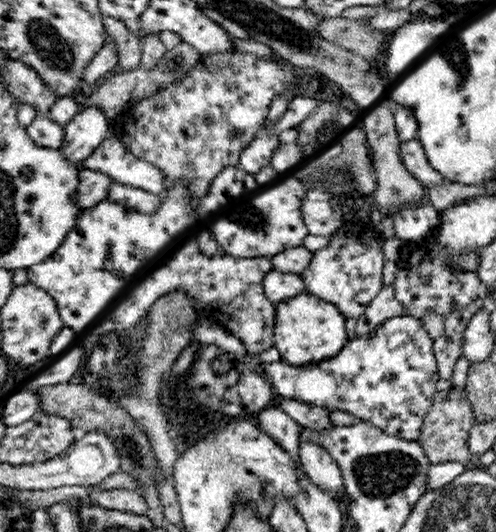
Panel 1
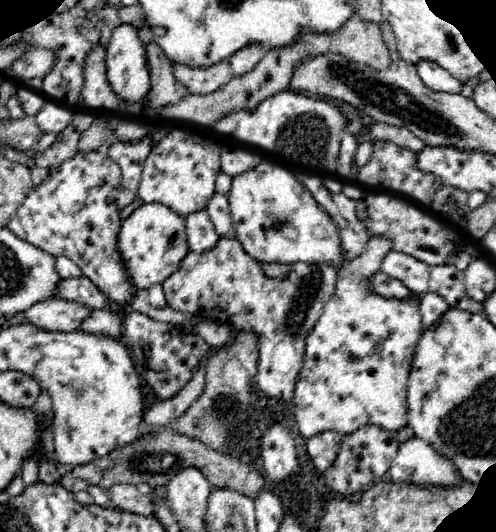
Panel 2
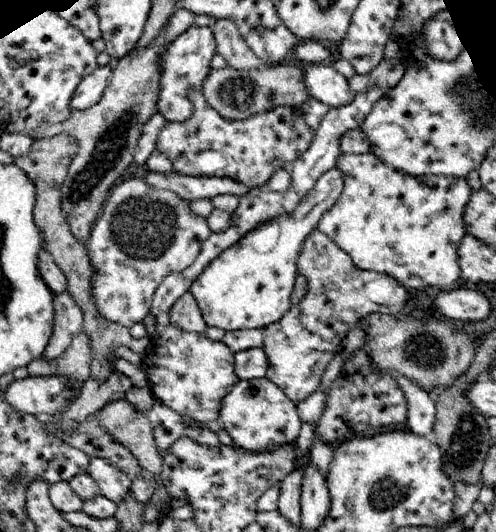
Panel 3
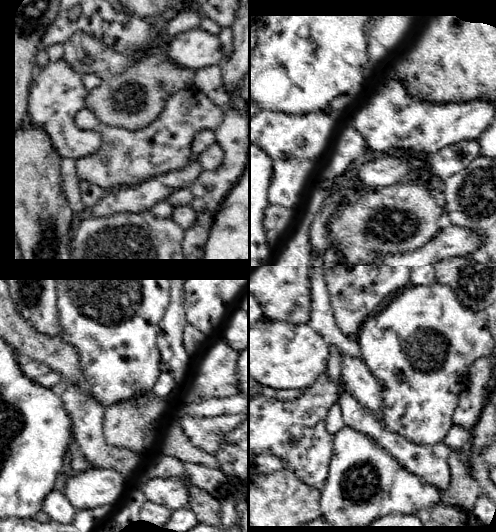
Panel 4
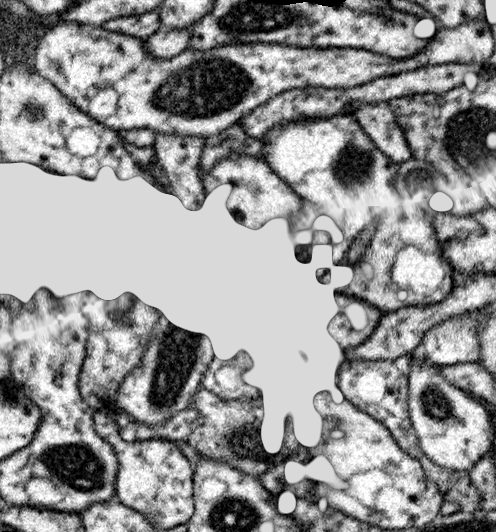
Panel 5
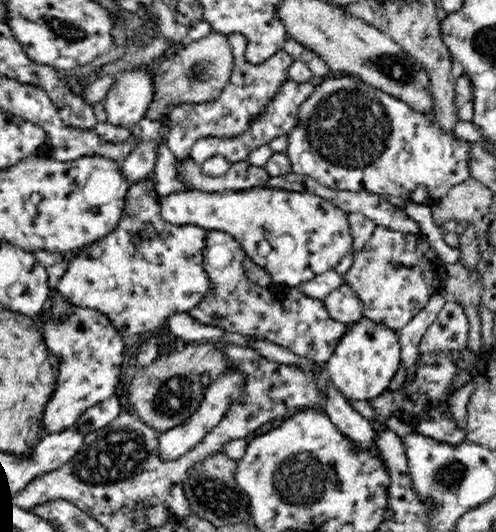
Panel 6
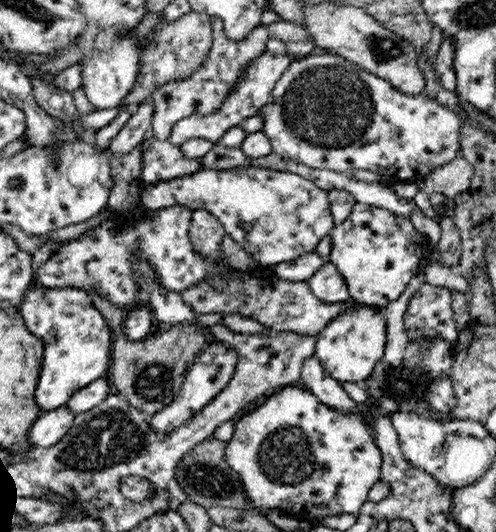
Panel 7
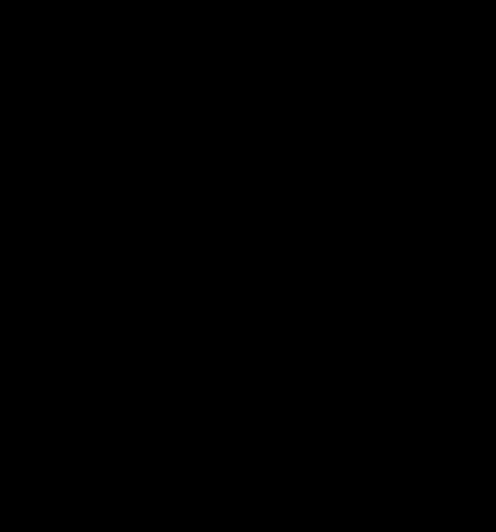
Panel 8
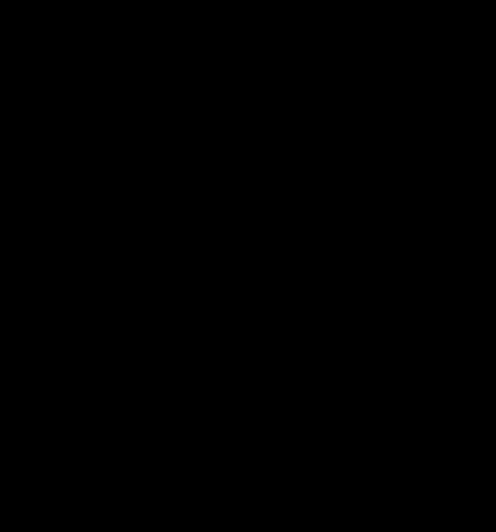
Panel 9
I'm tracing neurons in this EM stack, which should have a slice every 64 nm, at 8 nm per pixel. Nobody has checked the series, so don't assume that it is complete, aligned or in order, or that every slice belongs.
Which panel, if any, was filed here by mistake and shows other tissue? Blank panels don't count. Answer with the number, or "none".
5

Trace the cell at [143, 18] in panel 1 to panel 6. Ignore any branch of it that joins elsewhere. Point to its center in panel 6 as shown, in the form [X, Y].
[232, 4]

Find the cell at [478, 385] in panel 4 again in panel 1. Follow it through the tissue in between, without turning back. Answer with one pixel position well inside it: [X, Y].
[286, 519]

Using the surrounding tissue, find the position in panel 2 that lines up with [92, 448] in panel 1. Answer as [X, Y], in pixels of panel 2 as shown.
[195, 492]

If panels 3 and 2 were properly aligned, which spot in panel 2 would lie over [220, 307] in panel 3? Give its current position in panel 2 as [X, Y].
[252, 191]

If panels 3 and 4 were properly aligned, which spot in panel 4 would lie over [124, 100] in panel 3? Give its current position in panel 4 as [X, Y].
[31, 162]

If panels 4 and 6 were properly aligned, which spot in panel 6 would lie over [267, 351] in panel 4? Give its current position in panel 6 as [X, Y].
[368, 339]

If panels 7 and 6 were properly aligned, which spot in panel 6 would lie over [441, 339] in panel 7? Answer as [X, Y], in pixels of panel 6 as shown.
[456, 362]

